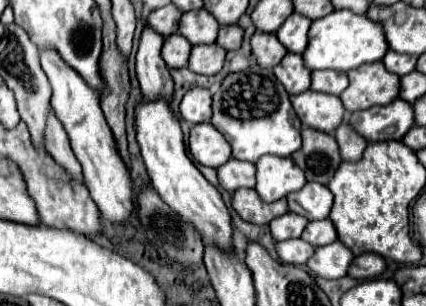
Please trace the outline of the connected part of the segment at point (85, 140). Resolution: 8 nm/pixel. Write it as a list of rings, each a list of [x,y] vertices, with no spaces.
[[[54,49],[40,51],[40,65],[52,87],[52,109],[60,119],[64,131],[68,133],[72,151],[84,169],[84,179],[90,197],[98,205],[104,219],[116,223],[126,221],[132,211],[132,181],[124,161],[116,151],[112,131],[100,109],[100,93],[94,91],[90,85],[86,85],[86,81],[78,75],[78,71],[74,71],[68,63],[64,63],[64,59]]]

